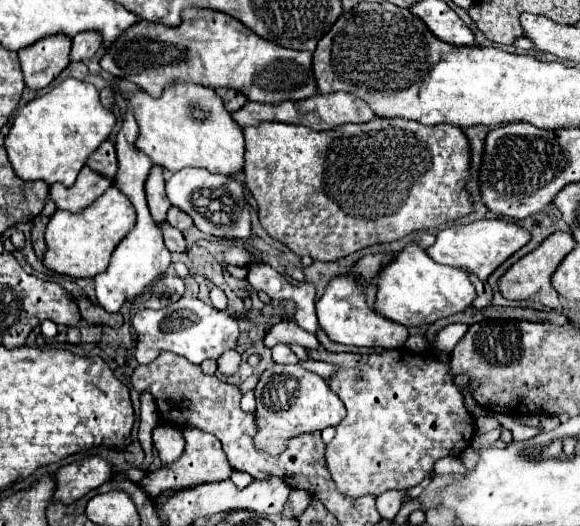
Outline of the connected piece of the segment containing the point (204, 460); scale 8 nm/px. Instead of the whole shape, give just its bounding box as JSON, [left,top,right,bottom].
[139,425,232,499]

